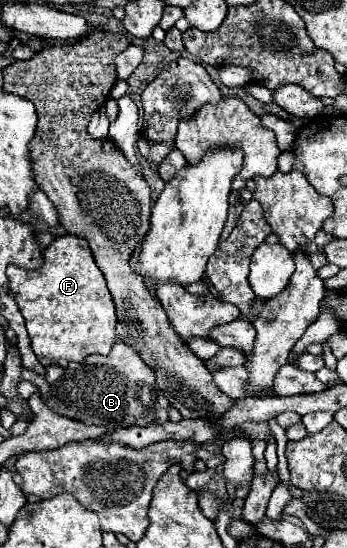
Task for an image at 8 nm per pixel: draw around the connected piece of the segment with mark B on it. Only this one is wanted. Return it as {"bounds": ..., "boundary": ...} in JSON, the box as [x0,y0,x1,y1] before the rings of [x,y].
{"bounds":[46,341,170,429],"boundary":[[[118,341],[106,357],[90,355],[84,359],[84,363],[70,363],[64,375],[54,383],[54,389],[50,387],[46,405],[58,415],[106,429],[162,425],[168,421],[170,411],[170,401],[156,387],[154,371],[130,345],[122,341]]]}

